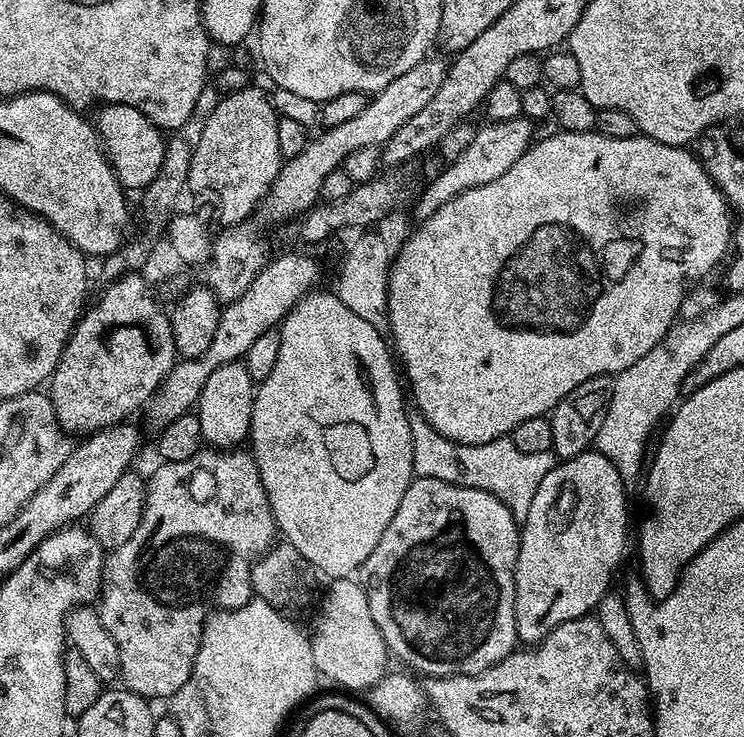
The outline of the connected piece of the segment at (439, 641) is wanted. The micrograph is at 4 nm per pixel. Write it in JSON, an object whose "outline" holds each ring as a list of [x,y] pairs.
{"outline":[[[416,476],[412,479],[406,494],[402,494],[402,502],[398,506],[394,518],[390,518],[390,526],[386,526],[382,538],[378,538],[378,546],[374,546],[370,558],[366,558],[363,567],[363,571],[368,572],[368,582],[366,581],[363,587],[368,595],[370,614],[373,615],[373,620],[377,624],[378,630],[381,631],[387,651],[395,659],[397,656],[402,663],[409,664],[409,666],[404,666],[411,669],[413,673],[424,672],[425,677],[477,675],[510,655],[518,644],[516,619],[514,618],[514,602],[516,601],[514,570],[520,553],[520,529],[521,525],[506,506],[506,502],[502,502],[492,492],[442,482],[438,478]]]}

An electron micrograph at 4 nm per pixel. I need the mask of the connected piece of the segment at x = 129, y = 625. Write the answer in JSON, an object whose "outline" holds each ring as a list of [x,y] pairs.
{"outline":[[[208,446],[195,452],[190,458],[186,458],[186,462],[160,462],[157,465],[157,468],[152,472],[152,477],[149,475],[146,480],[148,493],[144,503],[142,522],[138,522],[138,530],[134,530],[130,542],[122,542],[122,546],[111,549],[104,557],[104,577],[100,583],[98,597],[98,613],[102,626],[117,644],[120,655],[119,679],[122,681],[123,687],[152,702],[157,702],[156,700],[162,699],[163,696],[164,699],[170,698],[175,692],[182,690],[182,686],[186,686],[196,661],[198,646],[209,615],[217,610],[243,608],[249,600],[253,599],[252,568],[278,540],[276,519],[272,513],[266,490],[260,481],[260,471],[256,465],[256,459],[252,456],[251,451],[217,450]]]}

